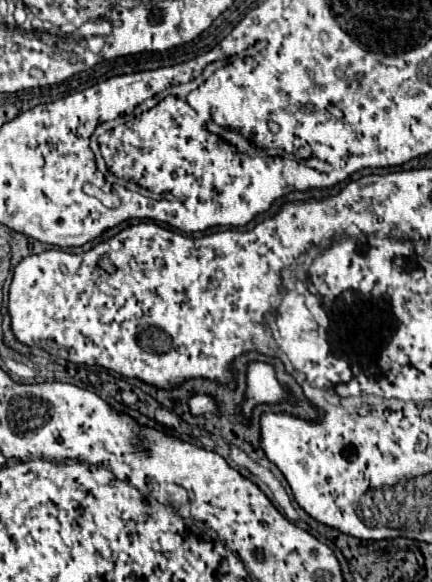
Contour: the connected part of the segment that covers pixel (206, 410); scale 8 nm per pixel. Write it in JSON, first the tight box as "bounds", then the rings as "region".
{"bounds":[189,395,217,415],"region":[[[195,395],[195,397],[191,397],[189,399],[189,407],[191,407],[193,415],[209,415],[209,413],[217,411],[215,401],[209,395]]]}

